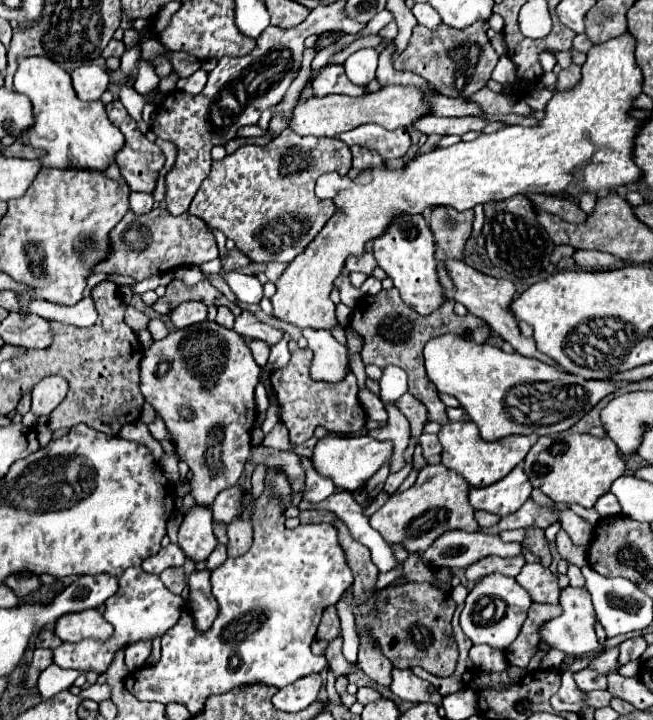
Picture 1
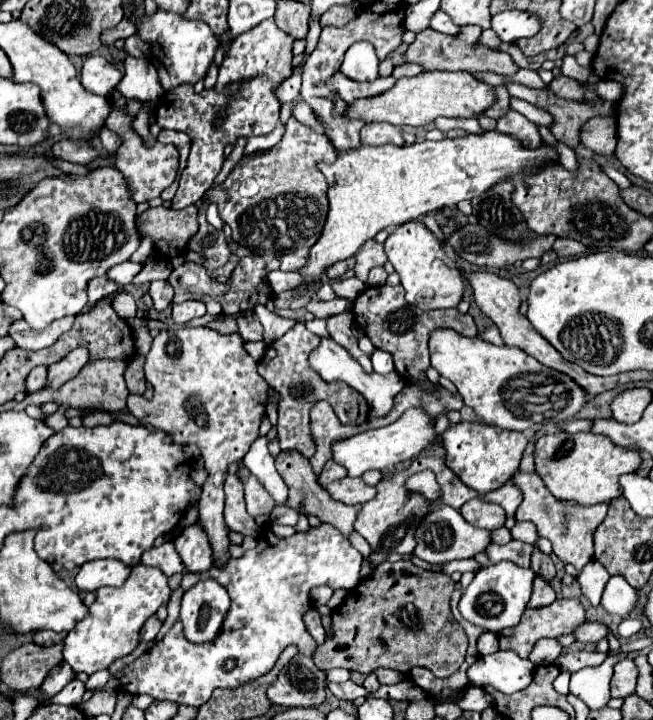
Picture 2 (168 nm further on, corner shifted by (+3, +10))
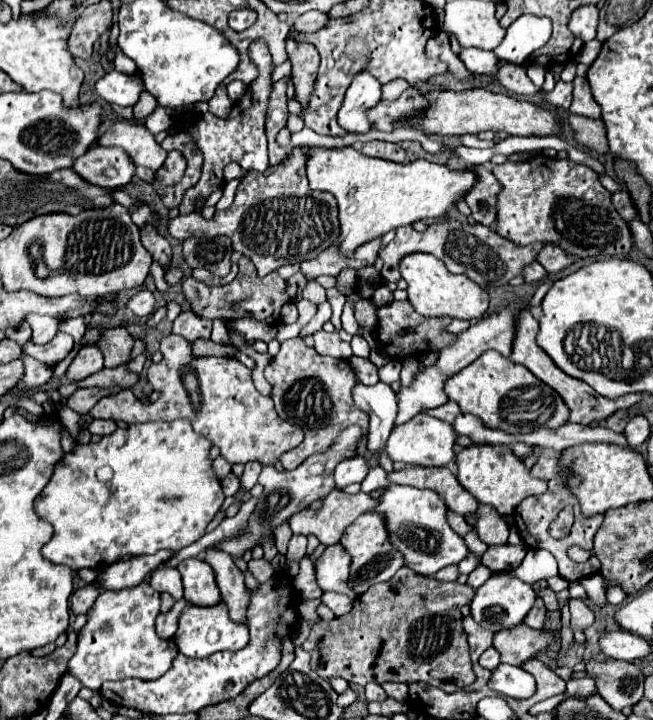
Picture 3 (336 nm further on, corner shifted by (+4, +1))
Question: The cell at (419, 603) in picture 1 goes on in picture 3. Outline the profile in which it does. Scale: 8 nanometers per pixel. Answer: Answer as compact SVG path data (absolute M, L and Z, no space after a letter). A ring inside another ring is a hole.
M401 567L389 581L369 587L353 603L353 609L331 621L319 621L311 627L311 635L303 643L303 649L311 655L311 669L323 679L343 677L349 683L367 685L371 681L423 681L439 687L447 693L463 689L475 681L471 669L471 655L467 645L467 635L461 627L461 607L473 599L473 589L469 585L441 583L423 575L413 573L409 567Z

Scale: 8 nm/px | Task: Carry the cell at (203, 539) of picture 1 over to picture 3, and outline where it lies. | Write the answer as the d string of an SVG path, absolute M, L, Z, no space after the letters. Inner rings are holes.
M199 557L185 559L177 565L181 577L183 577L183 587L185 587L185 599L187 603L201 603L201 605L211 605L221 599L219 589L215 585L215 575L213 569Z

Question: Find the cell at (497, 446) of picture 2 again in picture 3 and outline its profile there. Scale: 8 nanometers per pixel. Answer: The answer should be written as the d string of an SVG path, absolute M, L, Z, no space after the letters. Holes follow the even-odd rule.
M471 445L457 453L457 479L467 491L485 505L491 505L501 515L513 513L513 509L527 497L527 495L541 495L547 491L547 483L533 479L529 469L523 465L519 457L507 445Z

